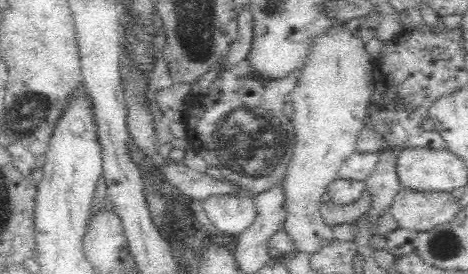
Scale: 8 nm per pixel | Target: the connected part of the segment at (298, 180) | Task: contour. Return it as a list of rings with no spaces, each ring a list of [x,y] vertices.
[[[345,20],[331,22],[310,37],[310,48],[300,67],[297,85],[290,93],[293,110],[289,121],[294,127],[296,140],[291,163],[287,166],[284,176],[287,210],[289,210],[289,219],[285,223],[284,230],[293,237],[296,249],[301,251],[311,253],[319,251],[335,239],[331,227],[324,225],[316,209],[325,189],[338,179],[337,172],[342,163],[356,152],[357,139],[364,128],[365,112],[374,90],[373,62],[374,58],[367,50],[365,41],[348,27],[348,22]]]

